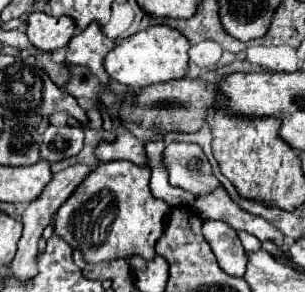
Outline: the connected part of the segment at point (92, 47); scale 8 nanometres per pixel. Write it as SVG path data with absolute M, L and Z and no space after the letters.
M90 24L86 30L76 32L76 36L66 46L66 62L88 66L106 84L108 74L104 70L104 58L114 46L116 40L106 38L98 24Z

